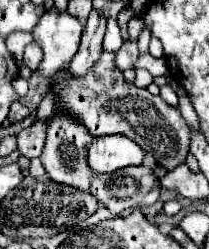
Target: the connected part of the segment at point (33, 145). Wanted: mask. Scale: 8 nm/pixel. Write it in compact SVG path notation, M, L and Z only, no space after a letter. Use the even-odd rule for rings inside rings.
M35 123L33 127L23 129L17 135L17 149L19 149L19 153L23 157L27 157L27 159L39 157L41 149L45 145L45 131L47 131L45 123Z

